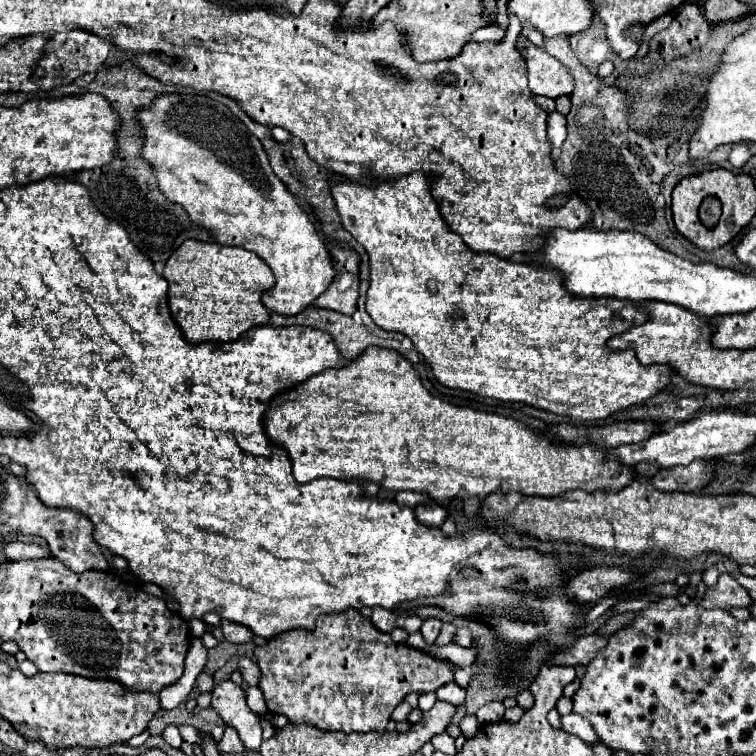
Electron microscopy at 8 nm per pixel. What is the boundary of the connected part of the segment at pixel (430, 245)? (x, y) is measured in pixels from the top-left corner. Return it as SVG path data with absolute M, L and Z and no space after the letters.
M422 171L400 177L396 181L380 183L378 187L364 187L354 181L336 183L332 187L332 197L336 201L336 209L342 217L344 227L362 243L362 247L366 249L366 253L370 257L370 287L368 287L368 297L366 297L368 315L374 319L374 323L378 327L388 329L388 331L400 331L406 337L410 337L416 351L424 355L424 359L430 363L436 379L442 385L446 385L450 389L470 391L470 393L476 393L482 397L500 399L500 401L526 403L536 409L544 409L544 411L550 411L556 415L566 415L566 417L572 417L578 421L596 421L596 419L604 419L620 409L626 409L630 405L642 403L648 397L654 397L668 383L670 373L672 373L672 369L668 369L668 365L642 365L636 359L634 351L610 351L606 345L606 341L610 337L646 321L646 315L638 305L620 301L620 299L576 299L574 295L568 295L562 289L560 275L556 271L548 271L548 269L540 269L540 267L532 267L532 265L528 267L526 263L514 263L508 259L500 259L498 255L492 255L492 253L476 253L476 251L468 249L468 245L462 241L462 237L452 233L448 229L448 225L444 223L444 219L438 211L438 205L428 191L428 179L424 177Z

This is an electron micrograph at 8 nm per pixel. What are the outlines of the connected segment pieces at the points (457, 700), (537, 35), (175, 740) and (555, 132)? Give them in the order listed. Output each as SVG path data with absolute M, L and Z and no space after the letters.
M446 683L444 687L440 687L436 691L436 695L438 695L438 699L448 701L452 705L462 705L464 697L466 697L466 691L460 685L456 685L456 683Z
M526 23L526 25L522 26L521 33L527 37L533 44L535 44L538 47L543 47L543 36L540 32L536 31L530 23Z
M168 725L168 727L164 729L162 737L166 739L166 743L168 743L170 747L174 747L174 749L180 749L180 743L182 743L182 737L180 737L180 733L178 733L178 729L176 729L174 725Z
M550 113L548 115L548 141L552 143L554 149L558 149L566 139L566 117L560 113Z

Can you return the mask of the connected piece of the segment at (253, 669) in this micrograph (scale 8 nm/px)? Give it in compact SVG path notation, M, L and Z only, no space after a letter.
M240 657L240 661L238 661L238 669L240 669L240 673L242 673L242 677L244 677L244 681L246 681L248 685L258 685L260 669L258 669L258 665L256 665L252 659L248 659L248 657Z

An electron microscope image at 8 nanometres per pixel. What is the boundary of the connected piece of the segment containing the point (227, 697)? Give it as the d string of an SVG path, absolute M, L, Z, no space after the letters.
M222 681L212 689L212 707L222 721L234 727L248 751L258 751L262 743L260 717L246 705L244 691L232 681Z

